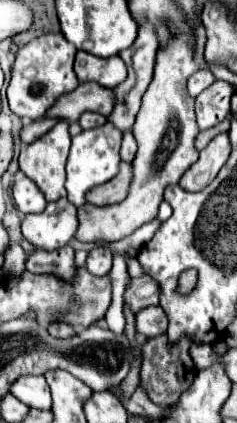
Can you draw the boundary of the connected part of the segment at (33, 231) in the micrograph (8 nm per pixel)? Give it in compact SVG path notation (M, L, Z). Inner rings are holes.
M64 197L48 203L42 213L26 215L22 221L22 235L38 249L54 251L64 247L78 229L76 207Z

